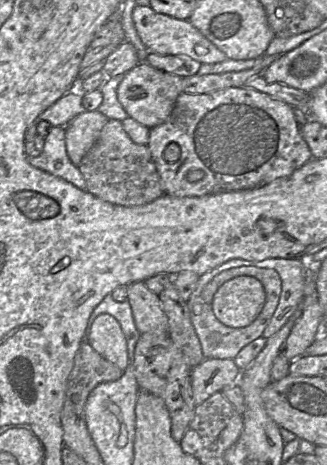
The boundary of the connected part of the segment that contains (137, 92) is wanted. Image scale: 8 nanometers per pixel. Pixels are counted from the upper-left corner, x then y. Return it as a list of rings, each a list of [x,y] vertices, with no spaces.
[[[140,62],[125,74],[117,90],[118,100],[130,117],[151,129],[170,117],[178,96],[183,92],[182,81],[180,76]]]

